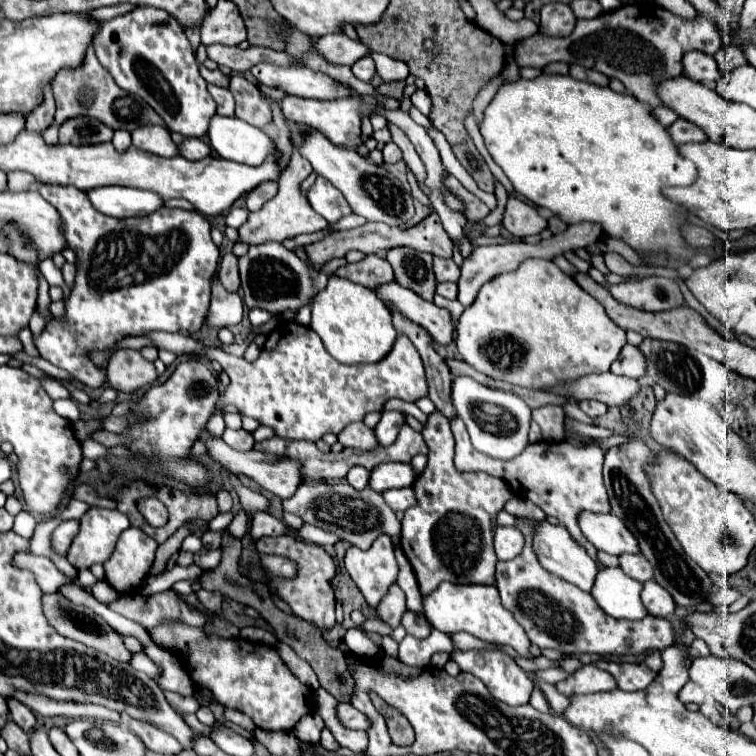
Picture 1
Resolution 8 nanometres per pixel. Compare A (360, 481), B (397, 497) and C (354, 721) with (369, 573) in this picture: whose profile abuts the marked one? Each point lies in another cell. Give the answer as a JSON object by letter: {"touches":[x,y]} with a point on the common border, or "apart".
{"A":"apart","B":"apart","C":"apart"}

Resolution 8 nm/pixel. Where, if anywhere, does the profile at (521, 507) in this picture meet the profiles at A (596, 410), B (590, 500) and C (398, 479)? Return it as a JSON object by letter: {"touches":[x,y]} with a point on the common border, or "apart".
{"A":"apart","B":{"touches":[533,502]},"C":"apart"}

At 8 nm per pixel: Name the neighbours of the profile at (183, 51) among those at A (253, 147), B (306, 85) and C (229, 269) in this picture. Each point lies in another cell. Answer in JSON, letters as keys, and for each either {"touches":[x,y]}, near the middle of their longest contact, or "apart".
{"A":{"touches":[209,122]},"B":"apart","C":"apart"}

